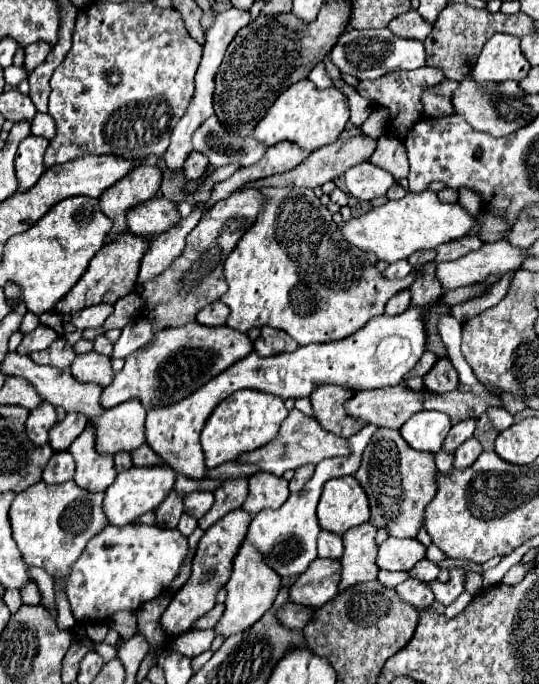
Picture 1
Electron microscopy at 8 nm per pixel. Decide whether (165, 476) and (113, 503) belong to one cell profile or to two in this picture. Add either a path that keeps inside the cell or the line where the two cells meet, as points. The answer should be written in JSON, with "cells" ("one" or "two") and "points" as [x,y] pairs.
{"cells":"one","points":[[157,482],[146,487],[122,491]]}

